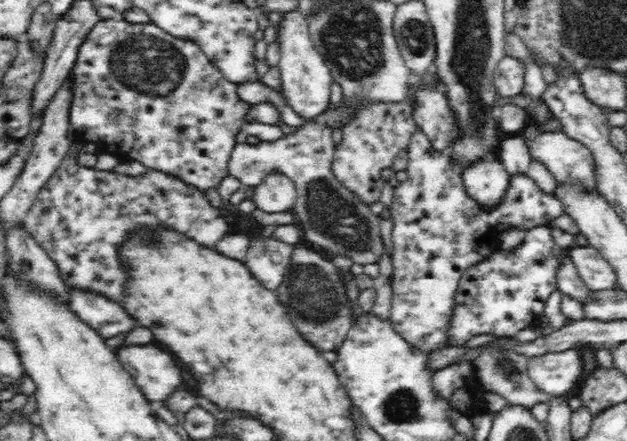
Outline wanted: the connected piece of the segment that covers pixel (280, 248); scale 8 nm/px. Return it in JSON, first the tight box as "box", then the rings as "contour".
{"box":[244,229,296,290],"contour":[[[259,229],[249,234],[250,247],[244,263],[257,280],[261,280],[267,288],[273,290],[281,284],[286,270],[290,266],[296,245],[279,242],[270,237],[259,239],[256,236],[258,231]]]}

